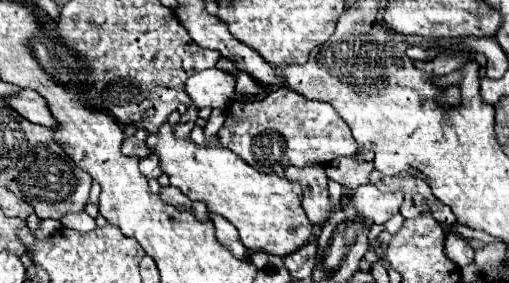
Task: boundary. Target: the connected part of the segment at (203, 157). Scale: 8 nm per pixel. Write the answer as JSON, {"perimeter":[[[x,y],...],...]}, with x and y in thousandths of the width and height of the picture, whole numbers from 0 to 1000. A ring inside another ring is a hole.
{"perimeter":[[[334,445],[291,473],[287,509],[314,551],[314,587],[334,622],[334,650],[354,664],[373,707],[397,707],[409,742],[456,784],[483,876],[558,912],[617,834],[617,792],[593,742],[589,650],[546,615],[515,615],[444,523],[401,523],[369,488],[346,488]]]}

